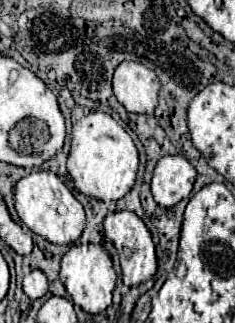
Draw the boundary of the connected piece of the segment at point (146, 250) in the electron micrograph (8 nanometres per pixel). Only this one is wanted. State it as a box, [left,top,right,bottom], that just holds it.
[103,210,157,286]

